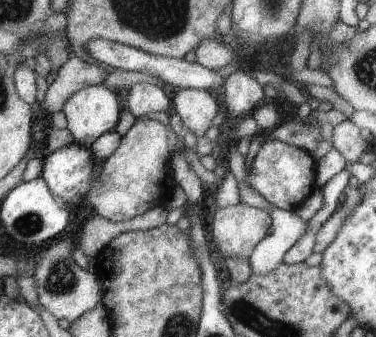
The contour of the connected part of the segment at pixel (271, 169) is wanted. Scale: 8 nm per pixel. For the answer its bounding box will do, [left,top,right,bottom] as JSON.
[246,139,314,212]

